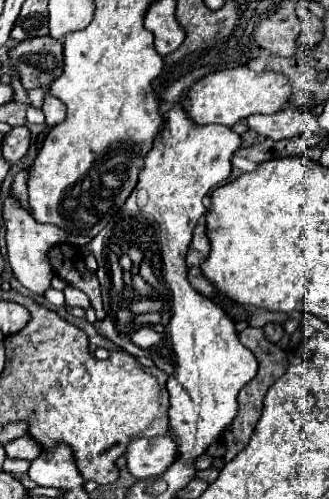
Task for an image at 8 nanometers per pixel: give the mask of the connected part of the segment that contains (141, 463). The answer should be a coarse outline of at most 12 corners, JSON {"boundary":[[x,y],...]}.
{"boundary":[[168,435],[128,445],[126,469],[150,479],[174,461]]}

